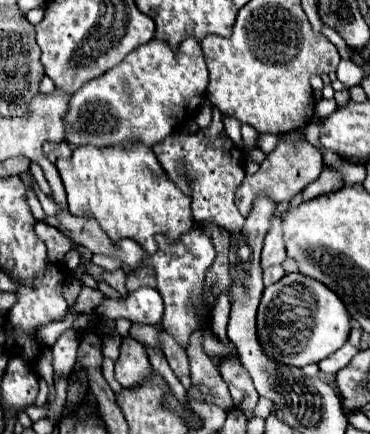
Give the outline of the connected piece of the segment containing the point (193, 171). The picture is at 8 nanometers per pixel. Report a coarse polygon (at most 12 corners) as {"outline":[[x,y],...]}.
{"outline":[[220,116],[152,146],[196,222],[244,228],[244,154]]}

